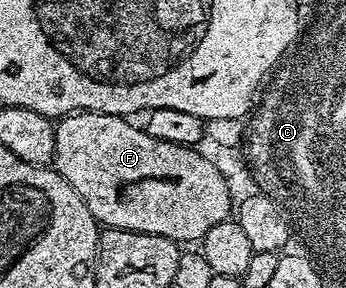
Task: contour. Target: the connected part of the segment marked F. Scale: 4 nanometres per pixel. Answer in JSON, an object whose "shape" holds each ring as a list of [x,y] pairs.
{"shape":[[[73,112],[60,117],[55,124],[55,154],[52,167],[65,179],[67,186],[87,202],[87,210],[105,228],[122,228],[132,232],[146,232],[178,242],[200,242],[219,222],[230,219],[235,200],[229,197],[225,176],[197,148],[175,146],[151,138],[144,127],[137,128],[126,117],[103,116],[99,112]]]}

